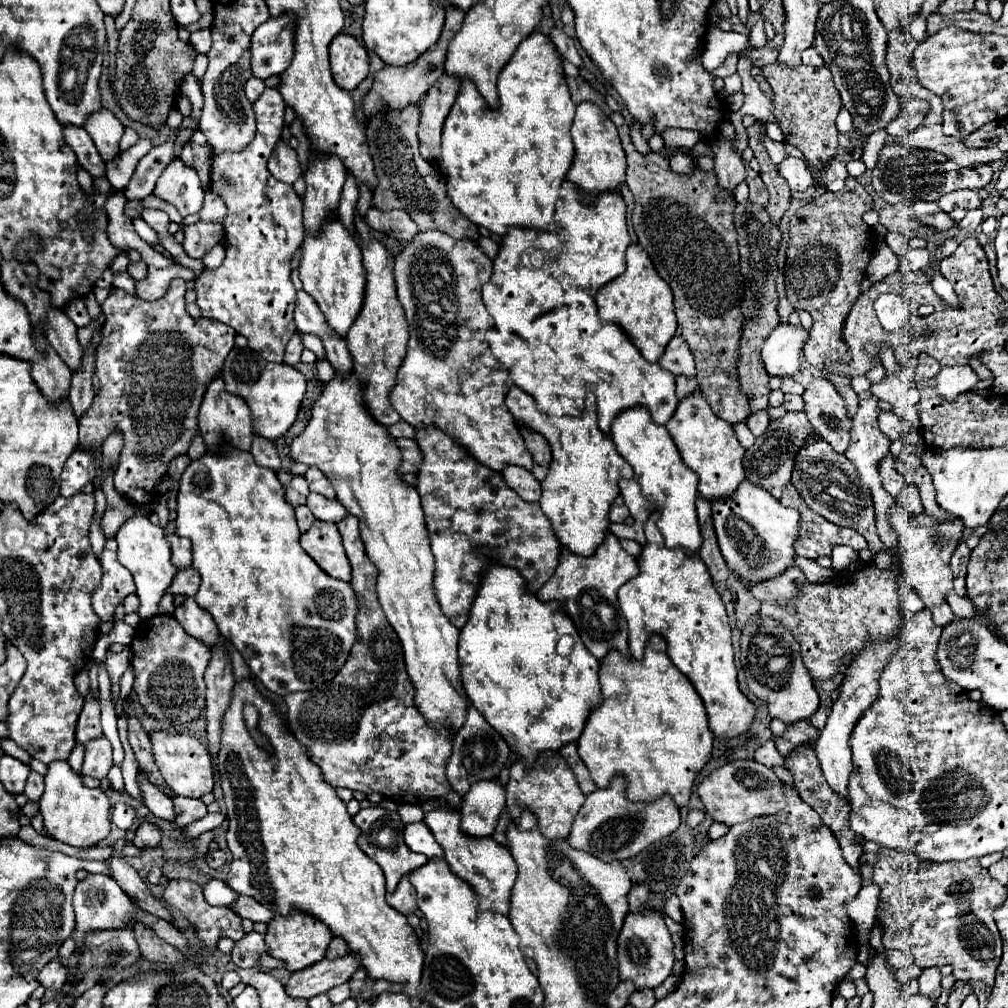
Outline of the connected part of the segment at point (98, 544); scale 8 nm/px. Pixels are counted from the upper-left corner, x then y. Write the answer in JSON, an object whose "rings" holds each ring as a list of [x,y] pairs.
{"rings":[[[94,519],[92,525],[90,525],[90,543],[92,543],[92,551],[94,551],[94,555],[100,557],[98,553],[102,553],[106,539],[104,539],[104,535],[102,535],[102,531],[100,531],[100,521],[96,521],[96,519]]]}

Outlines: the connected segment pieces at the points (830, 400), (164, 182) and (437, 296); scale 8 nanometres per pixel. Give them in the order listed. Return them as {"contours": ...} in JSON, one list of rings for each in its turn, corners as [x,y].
{"contours":[[[[814,379],[804,391],[804,401],[804,411],[816,433],[824,437],[836,453],[846,453],[850,447],[852,419],[838,389],[834,389],[828,379]]],[[[174,157],[162,171],[154,195],[174,203],[182,217],[198,213],[204,201],[204,189],[196,169],[188,167],[180,157]]],[[[420,231],[396,255],[394,279],[398,301],[406,311],[410,327],[408,351],[398,367],[396,385],[390,391],[390,403],[400,417],[416,429],[438,427],[450,435],[462,449],[466,449],[482,465],[500,471],[504,465],[520,465],[532,469],[532,455],[528,453],[520,431],[504,405],[504,397],[512,381],[492,357],[486,345],[484,331],[494,325],[494,319],[482,303],[482,285],[490,281],[492,261],[482,253],[472,239],[454,239],[440,231]]]]}

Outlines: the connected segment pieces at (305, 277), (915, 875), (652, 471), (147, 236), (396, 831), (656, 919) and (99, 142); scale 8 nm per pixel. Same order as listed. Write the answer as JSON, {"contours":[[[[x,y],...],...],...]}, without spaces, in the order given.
{"contours":[[[[336,215],[326,217],[316,235],[308,231],[304,233],[302,259],[300,259],[298,271],[304,283],[304,291],[314,297],[314,301],[326,315],[326,321],[330,321],[330,327],[336,333],[342,333],[344,337],[360,313],[360,307],[364,301],[366,273],[362,267],[360,247],[356,245],[354,237],[346,231],[346,227]]],[[[880,849],[878,863],[872,871],[872,883],[880,887],[876,919],[882,923],[882,943],[886,949],[900,949],[912,953],[914,963],[922,969],[952,965],[952,975],[958,983],[980,981],[986,987],[994,987],[994,975],[1002,955],[1002,941],[992,913],[998,905],[1006,901],[1006,887],[994,881],[988,875],[988,869],[980,867],[978,859],[936,863],[918,859],[912,853]]],[[[628,407],[626,411],[620,411],[612,421],[612,439],[618,453],[634,469],[632,479],[619,481],[620,495],[624,497],[624,503],[634,517],[634,525],[610,525],[610,531],[616,537],[628,537],[644,545],[644,523],[654,507],[658,507],[658,529],[666,541],[666,547],[684,547],[688,549],[688,553],[696,553],[702,539],[696,521],[698,477],[694,475],[694,471],[686,469],[668,429],[654,423],[650,411],[646,411],[644,407]]],[[[141,217],[139,218],[140,219],[133,220],[133,225],[141,239],[150,245],[160,244],[157,233],[153,231]]],[[[368,807],[368,809],[360,809],[356,815],[354,815],[354,823],[360,827],[360,837],[358,837],[358,845],[364,853],[368,853],[384,871],[384,877],[386,877],[386,887],[388,887],[388,893],[394,893],[400,879],[404,875],[408,875],[412,869],[424,865],[428,859],[422,855],[422,853],[414,853],[408,849],[408,845],[404,843],[404,823],[400,819],[400,815],[396,811],[390,811],[390,809],[384,809],[384,807]]],[[[642,909],[642,911],[630,911],[624,919],[622,931],[618,935],[618,971],[620,979],[630,979],[636,989],[644,987],[658,987],[670,973],[674,965],[674,953],[672,953],[672,941],[670,931],[662,919],[660,911],[654,909]]],[[[102,107],[100,111],[94,111],[94,115],[88,115],[84,129],[92,137],[96,149],[104,161],[112,161],[118,155],[118,151],[120,151],[118,143],[122,139],[124,127],[110,109]]]]}

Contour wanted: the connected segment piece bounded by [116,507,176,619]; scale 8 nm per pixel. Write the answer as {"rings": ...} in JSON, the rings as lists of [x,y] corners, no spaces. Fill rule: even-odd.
{"rings":[[[136,507],[134,515],[130,519],[126,519],[124,525],[118,529],[116,543],[118,543],[118,561],[134,575],[136,595],[140,599],[138,615],[142,619],[150,619],[156,615],[158,603],[176,575],[176,569],[170,563],[170,543],[166,541],[164,529],[160,525],[154,525],[148,519],[146,507]]]}

